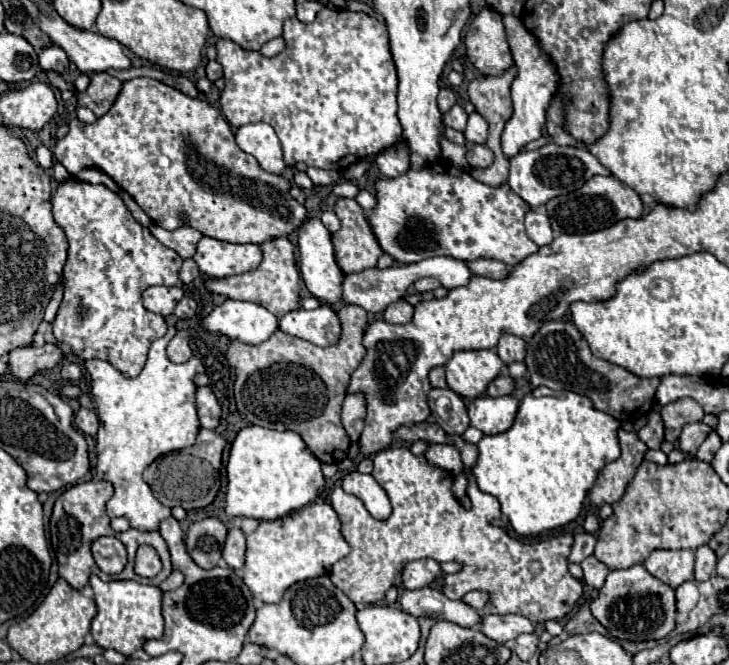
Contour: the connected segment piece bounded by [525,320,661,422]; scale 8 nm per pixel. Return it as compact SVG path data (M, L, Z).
M565 320L545 322L529 340L525 366L531 376L531 386L547 386L551 390L571 390L593 400L593 406L611 414L619 422L635 422L645 416L655 402L661 378L639 378L629 370L593 356L579 330Z

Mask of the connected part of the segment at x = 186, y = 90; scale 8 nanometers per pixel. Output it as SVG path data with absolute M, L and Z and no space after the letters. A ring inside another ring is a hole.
M139 66L139 68L131 68L131 70L107 70L109 74L113 74L115 78L119 78L121 82L125 80L131 80L131 78L139 78L139 76L149 76L149 78L155 78L159 82L165 82L177 90L181 90L183 94L191 96L191 98L197 98L199 96L199 90L195 86L195 82L191 82L189 78L181 76L181 74L171 74L171 72L165 72L161 68L145 68L145 66Z

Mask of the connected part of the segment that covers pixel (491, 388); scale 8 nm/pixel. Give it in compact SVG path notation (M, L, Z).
M497 376L489 386L487 386L487 394L489 396L509 396L515 390L515 382L511 376Z

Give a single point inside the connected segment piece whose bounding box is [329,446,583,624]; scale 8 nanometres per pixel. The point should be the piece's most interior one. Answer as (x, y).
(427, 521)

